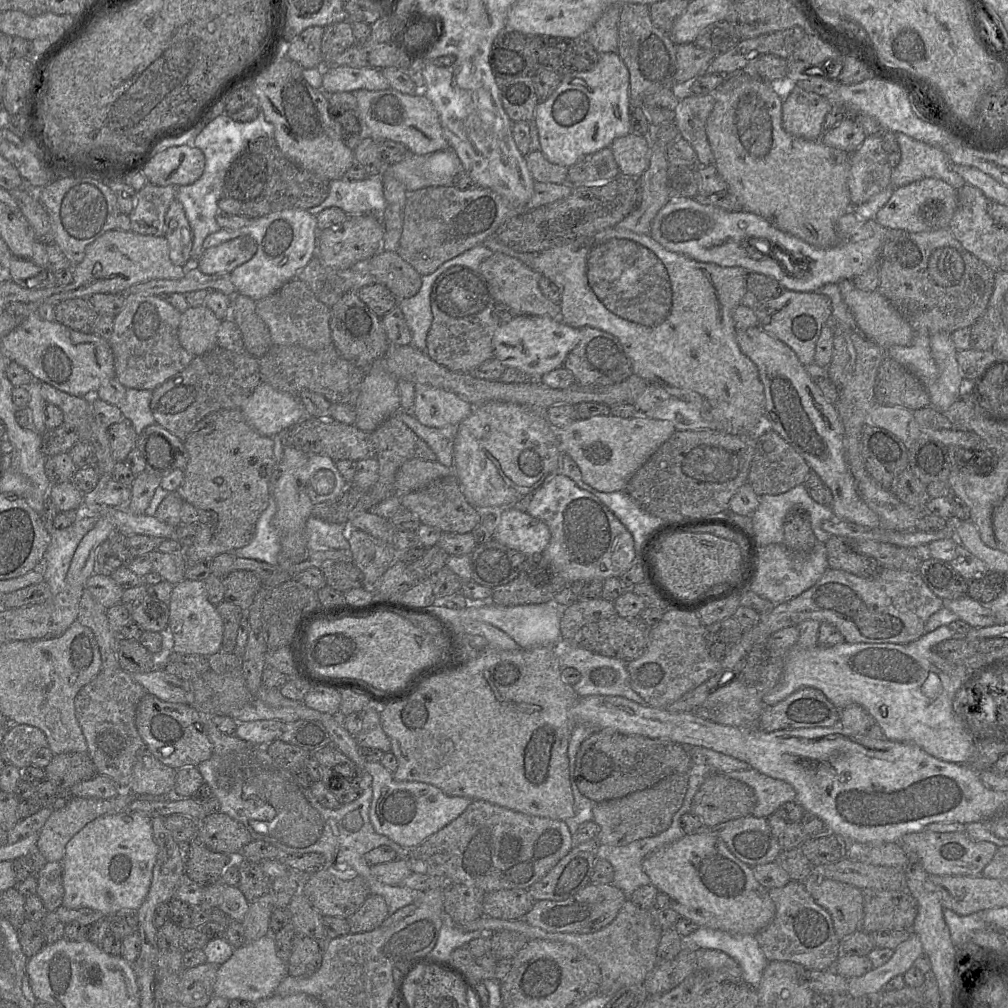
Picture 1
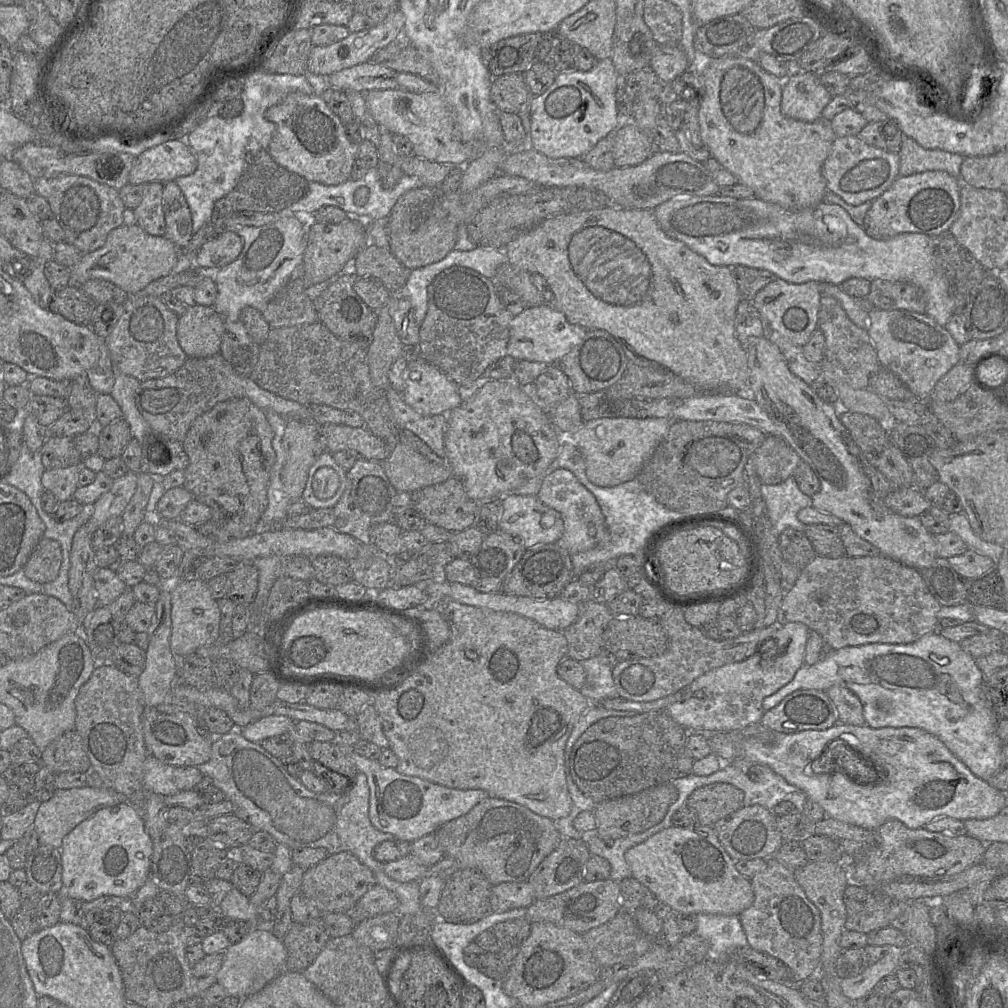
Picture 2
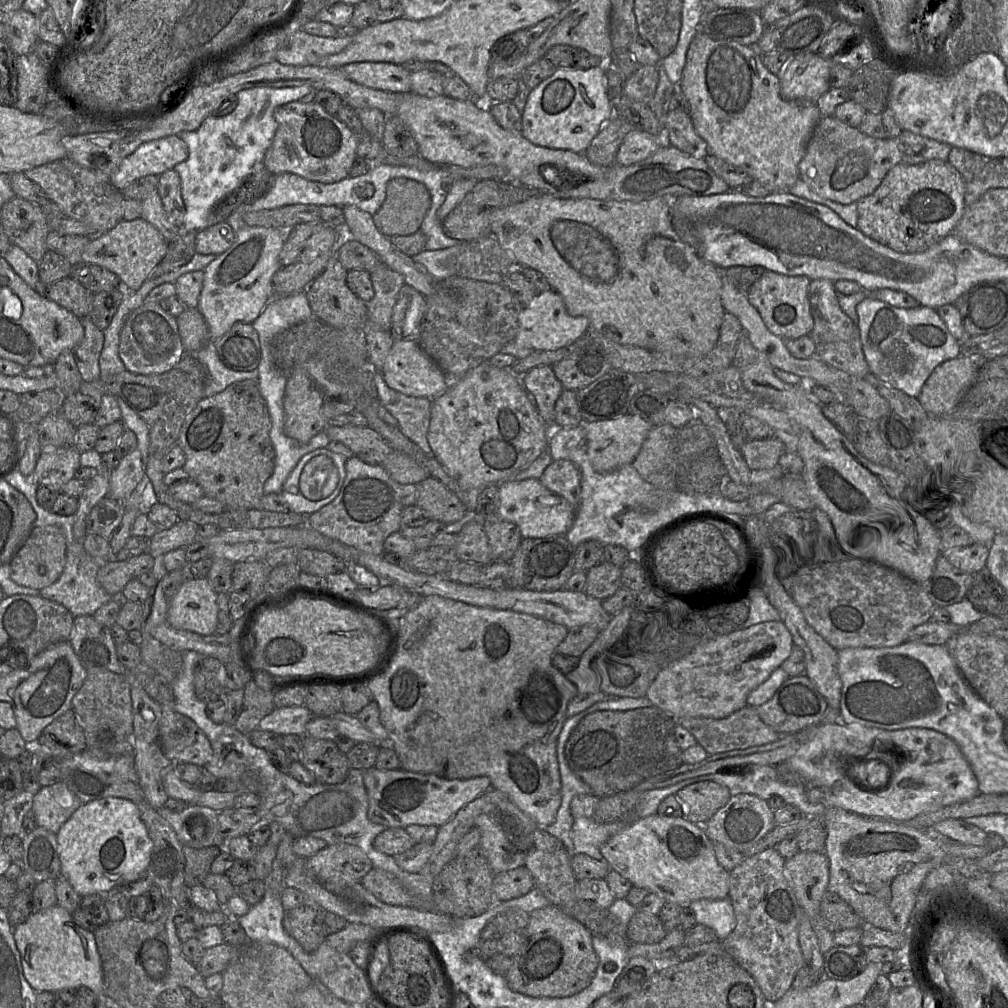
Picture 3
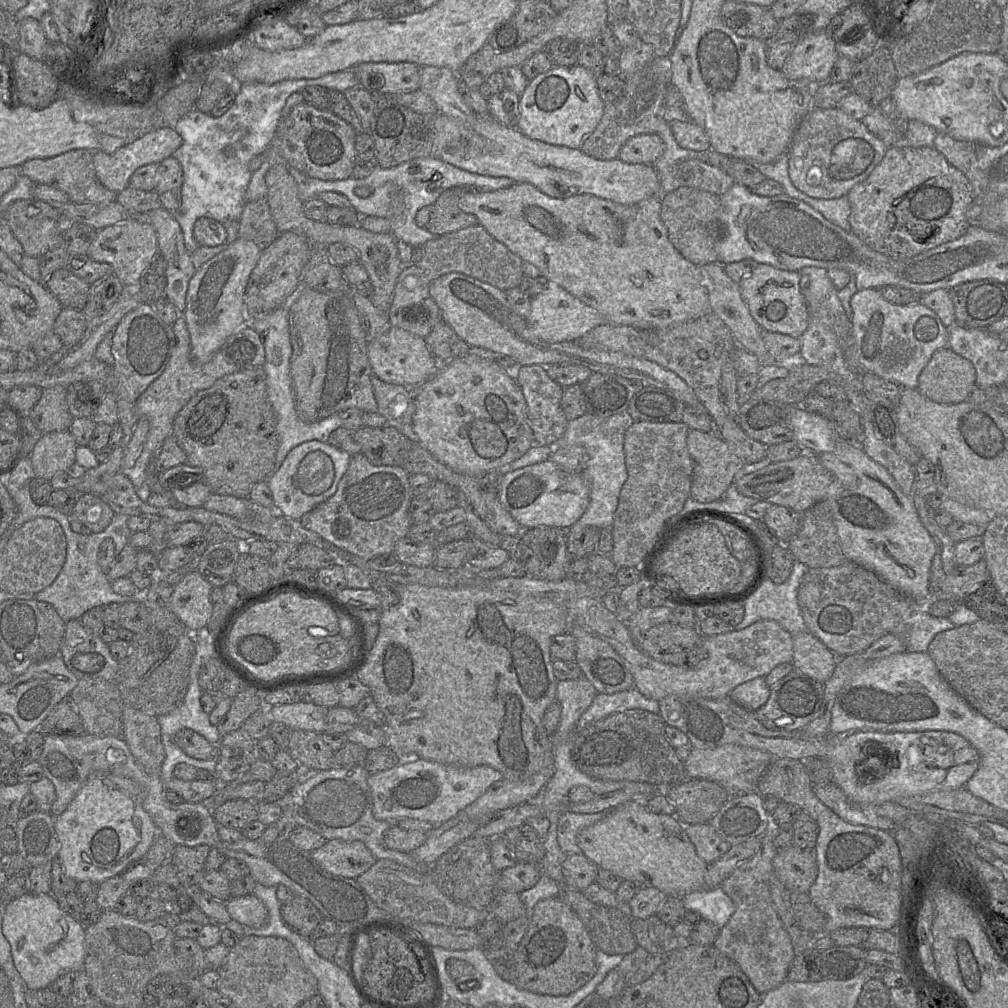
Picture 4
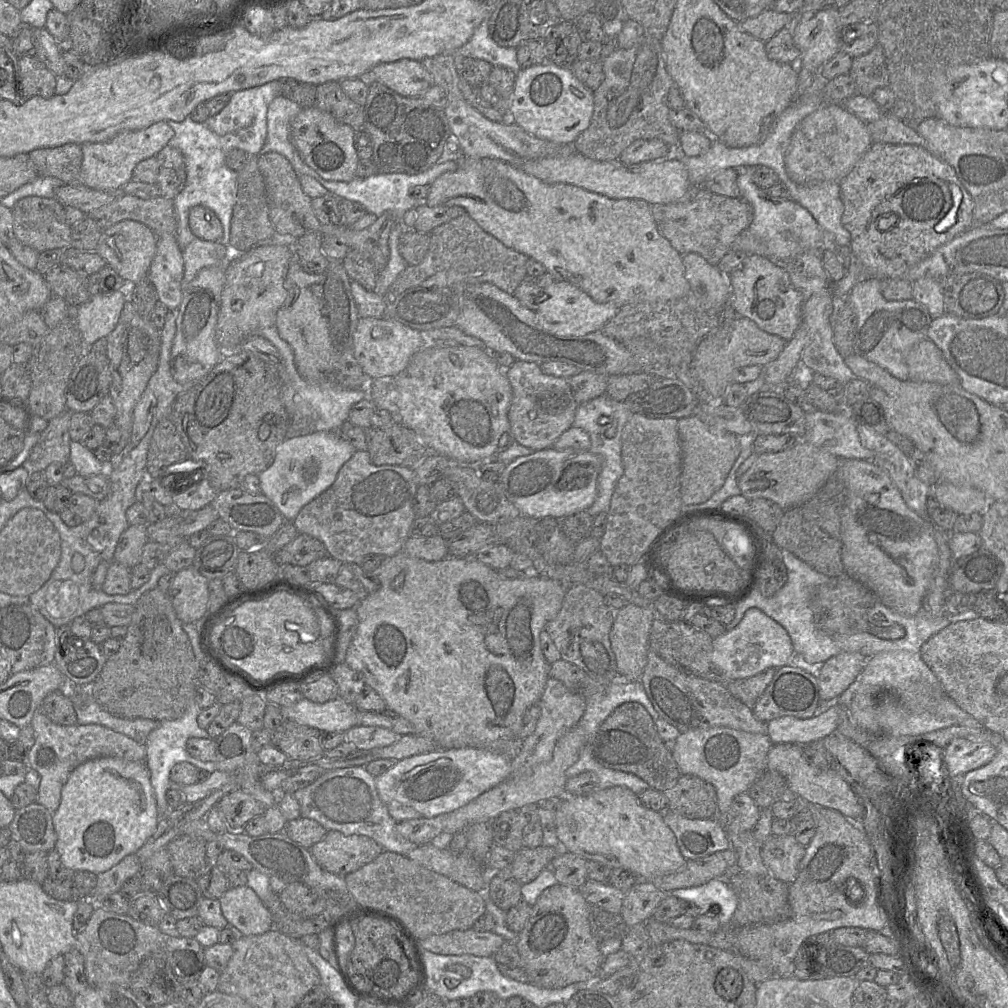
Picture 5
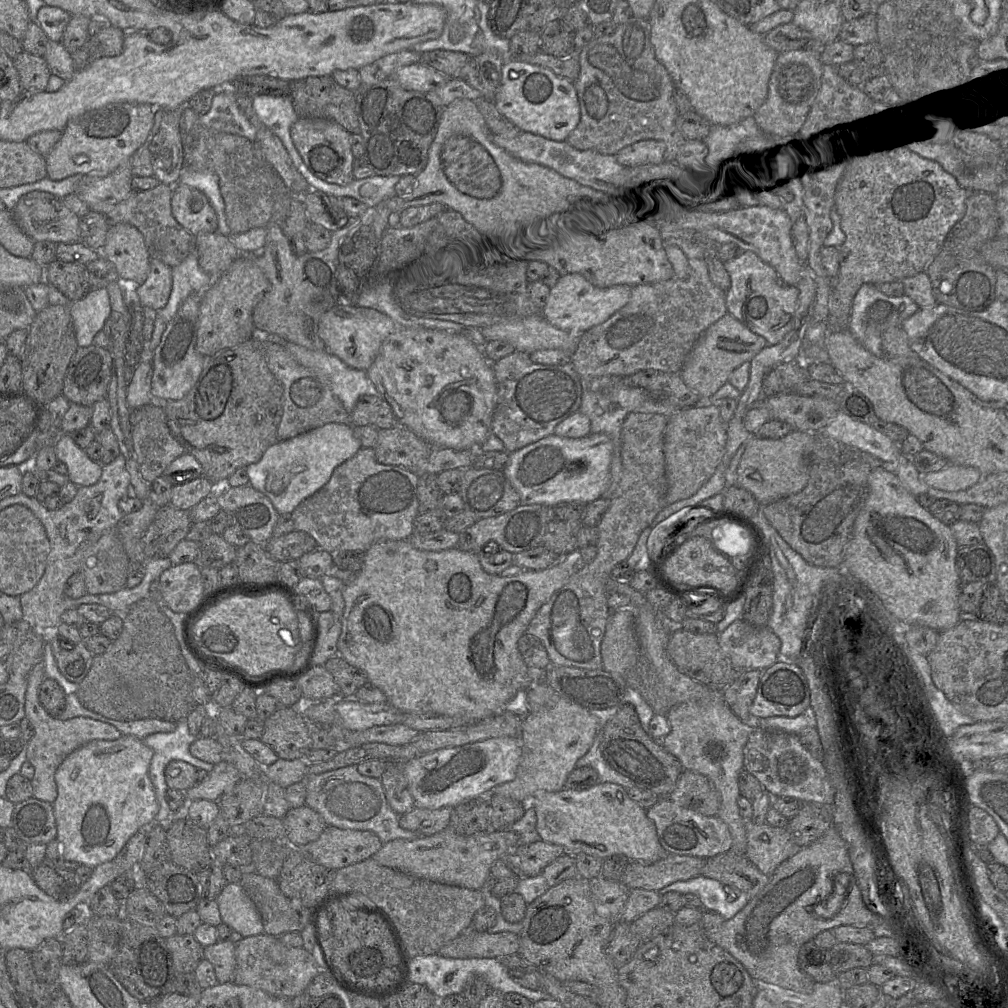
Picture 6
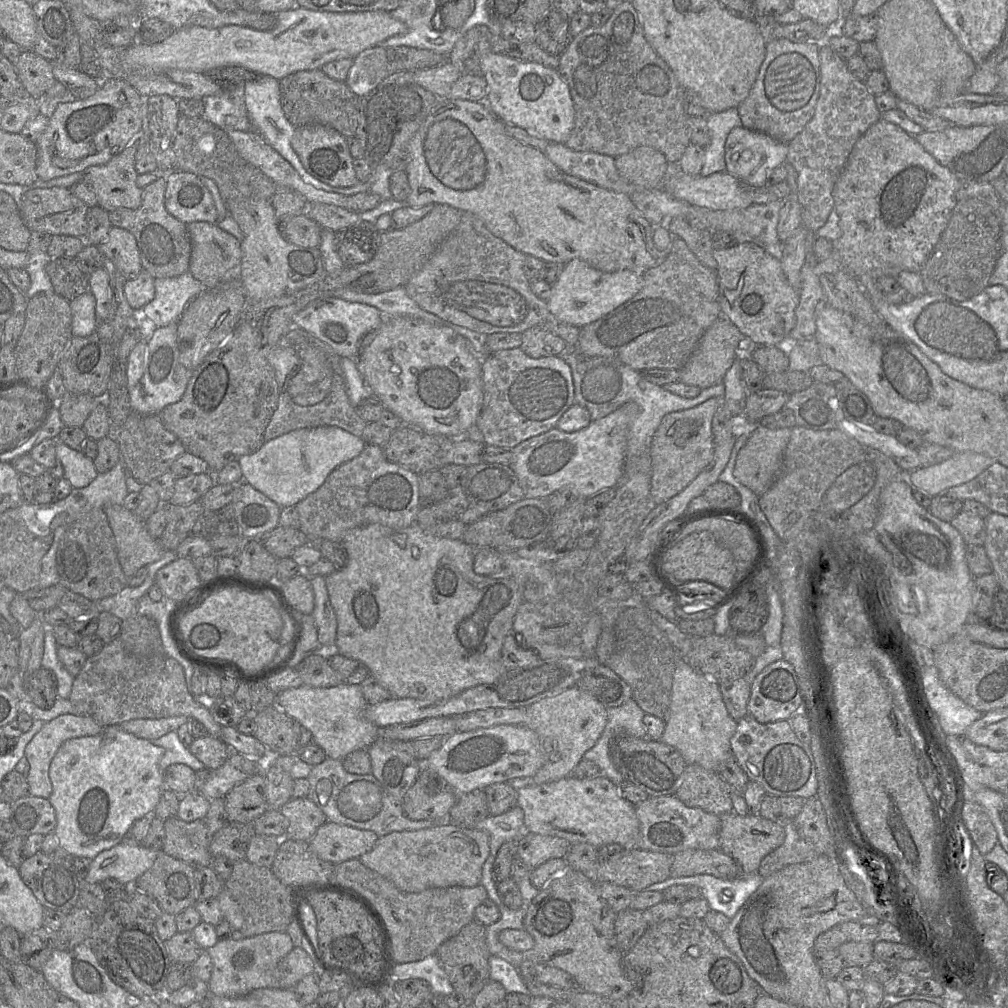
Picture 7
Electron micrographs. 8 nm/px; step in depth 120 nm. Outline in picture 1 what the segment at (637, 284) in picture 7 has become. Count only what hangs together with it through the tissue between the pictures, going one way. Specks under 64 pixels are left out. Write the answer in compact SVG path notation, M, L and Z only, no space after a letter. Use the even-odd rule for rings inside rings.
M516 315L496 329L492 344L493 357L506 368L519 369L535 380L563 366L570 351L581 339L581 328L570 326L560 319L547 316Z

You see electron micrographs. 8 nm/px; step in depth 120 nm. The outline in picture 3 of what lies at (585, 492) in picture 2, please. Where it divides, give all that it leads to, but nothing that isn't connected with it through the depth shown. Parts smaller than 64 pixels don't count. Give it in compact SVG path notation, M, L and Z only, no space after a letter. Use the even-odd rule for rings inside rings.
M565 459L553 460L544 470L540 481L577 510L580 503L581 471L573 462Z

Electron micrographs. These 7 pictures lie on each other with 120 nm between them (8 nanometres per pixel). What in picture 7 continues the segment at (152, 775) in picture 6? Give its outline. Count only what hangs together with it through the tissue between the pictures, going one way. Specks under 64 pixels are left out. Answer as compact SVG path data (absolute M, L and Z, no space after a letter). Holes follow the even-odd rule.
M171 731L150 741L154 745L164 748L164 755L159 762L162 772L172 764L186 764L195 771L205 768L205 765L190 751L190 748L180 741L177 731Z

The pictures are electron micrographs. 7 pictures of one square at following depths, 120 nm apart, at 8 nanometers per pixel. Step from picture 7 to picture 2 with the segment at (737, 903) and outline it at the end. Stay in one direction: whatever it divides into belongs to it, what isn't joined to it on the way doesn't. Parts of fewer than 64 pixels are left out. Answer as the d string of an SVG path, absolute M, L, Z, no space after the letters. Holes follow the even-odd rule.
M699 913L696 920L695 933L707 940L712 954L727 953L748 946L738 916Z

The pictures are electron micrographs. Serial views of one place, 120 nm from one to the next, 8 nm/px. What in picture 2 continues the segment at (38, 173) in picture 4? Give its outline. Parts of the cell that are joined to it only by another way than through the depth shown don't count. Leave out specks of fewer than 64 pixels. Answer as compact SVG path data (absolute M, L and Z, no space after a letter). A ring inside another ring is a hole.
M62 174L53 177L40 177L33 180L35 193L47 200L55 219L64 230L66 242L75 246L81 254L93 252L106 241L110 231L123 225L125 206L119 196L119 190L99 183L86 176Z

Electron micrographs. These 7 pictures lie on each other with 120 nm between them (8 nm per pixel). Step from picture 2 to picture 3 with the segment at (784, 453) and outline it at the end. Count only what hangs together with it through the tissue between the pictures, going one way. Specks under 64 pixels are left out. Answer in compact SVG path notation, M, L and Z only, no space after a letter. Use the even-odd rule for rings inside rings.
M768 438L747 440L739 451L750 470L763 470L775 467L786 447L779 439Z

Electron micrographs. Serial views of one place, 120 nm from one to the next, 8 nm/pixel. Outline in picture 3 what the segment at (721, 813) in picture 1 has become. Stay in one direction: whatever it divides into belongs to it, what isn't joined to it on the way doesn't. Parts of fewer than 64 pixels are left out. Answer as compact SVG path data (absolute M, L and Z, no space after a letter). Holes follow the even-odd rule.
M713 781L688 785L674 796L685 806L685 818L695 824L706 824L732 797L729 789Z

